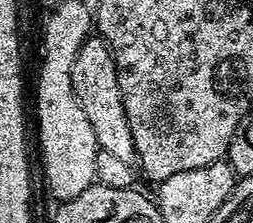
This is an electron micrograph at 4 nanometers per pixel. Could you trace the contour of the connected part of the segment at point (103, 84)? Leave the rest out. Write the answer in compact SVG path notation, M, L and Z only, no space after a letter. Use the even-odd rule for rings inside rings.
M88 36L77 52L77 60L73 60L71 75L77 104L81 104L81 112L85 112L85 120L89 120L93 128L93 136L99 149L134 163L136 157L133 132L129 132L129 116L125 116L125 104L121 100L117 68L109 44L105 44L105 40L98 36Z

